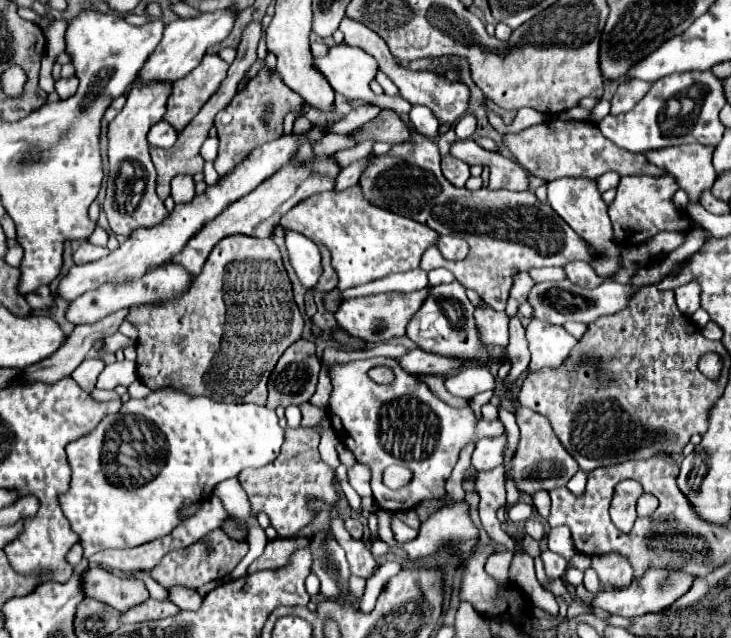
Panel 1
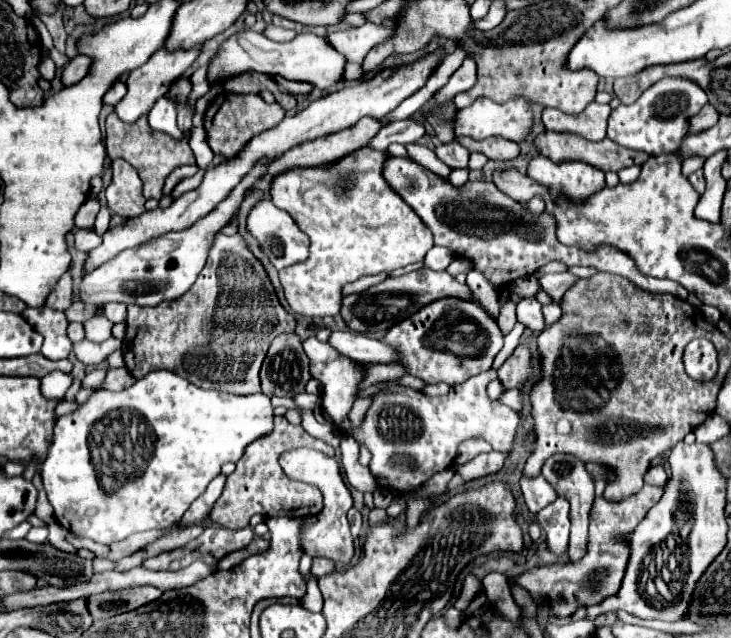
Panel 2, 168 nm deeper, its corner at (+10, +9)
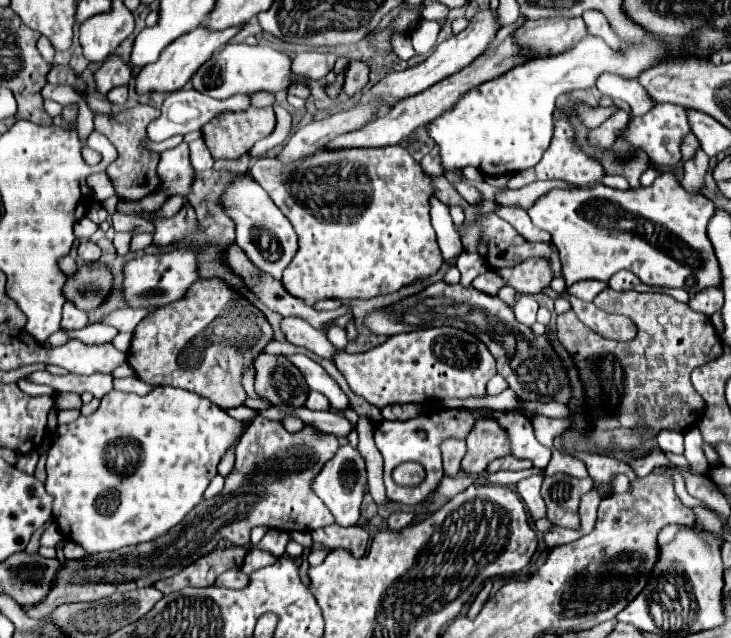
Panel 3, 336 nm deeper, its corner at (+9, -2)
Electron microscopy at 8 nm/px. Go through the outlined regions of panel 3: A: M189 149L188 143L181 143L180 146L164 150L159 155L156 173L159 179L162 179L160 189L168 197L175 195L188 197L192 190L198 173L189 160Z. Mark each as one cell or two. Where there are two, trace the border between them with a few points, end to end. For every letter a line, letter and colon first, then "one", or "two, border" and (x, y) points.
A: one

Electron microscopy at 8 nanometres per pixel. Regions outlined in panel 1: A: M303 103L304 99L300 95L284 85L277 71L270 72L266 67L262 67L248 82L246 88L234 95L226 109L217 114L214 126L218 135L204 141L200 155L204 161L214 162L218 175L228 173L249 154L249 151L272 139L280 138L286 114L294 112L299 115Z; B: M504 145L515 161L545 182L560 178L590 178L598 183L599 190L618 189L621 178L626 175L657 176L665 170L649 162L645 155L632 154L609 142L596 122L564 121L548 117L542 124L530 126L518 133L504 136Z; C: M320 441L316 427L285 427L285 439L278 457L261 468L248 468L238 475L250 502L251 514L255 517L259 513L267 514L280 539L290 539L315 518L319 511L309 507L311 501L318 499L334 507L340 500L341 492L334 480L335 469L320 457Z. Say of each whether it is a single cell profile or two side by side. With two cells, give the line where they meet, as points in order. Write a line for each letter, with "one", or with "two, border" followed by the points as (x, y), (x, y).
A: two, border (217, 136), (219, 143), (217, 154), (213, 161)
B: two, border (622, 177), (616, 172), (606, 172), (595, 179)
C: one

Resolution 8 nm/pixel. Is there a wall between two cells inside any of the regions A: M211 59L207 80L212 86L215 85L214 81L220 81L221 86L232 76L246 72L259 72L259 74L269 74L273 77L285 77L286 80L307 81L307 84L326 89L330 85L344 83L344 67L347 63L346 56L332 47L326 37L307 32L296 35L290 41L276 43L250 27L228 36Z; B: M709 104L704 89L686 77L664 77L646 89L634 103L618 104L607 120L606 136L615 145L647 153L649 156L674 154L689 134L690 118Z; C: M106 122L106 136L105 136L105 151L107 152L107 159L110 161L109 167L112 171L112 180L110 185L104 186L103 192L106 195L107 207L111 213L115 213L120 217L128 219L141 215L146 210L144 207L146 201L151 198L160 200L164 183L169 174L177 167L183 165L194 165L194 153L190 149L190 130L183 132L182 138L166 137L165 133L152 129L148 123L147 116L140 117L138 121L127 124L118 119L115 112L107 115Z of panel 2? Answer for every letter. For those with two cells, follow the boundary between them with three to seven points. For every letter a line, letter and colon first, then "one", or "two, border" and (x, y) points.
A: one
B: one
C: two, border (110, 161), (120, 157), (137, 172), (142, 181), (142, 193), (147, 199)

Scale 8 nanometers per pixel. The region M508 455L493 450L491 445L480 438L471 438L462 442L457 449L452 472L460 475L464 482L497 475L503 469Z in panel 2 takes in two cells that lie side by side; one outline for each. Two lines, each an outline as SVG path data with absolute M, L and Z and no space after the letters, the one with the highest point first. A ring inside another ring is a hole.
M480 438L468 439L458 447L455 464L465 464L481 453L487 453L490 450L493 450L493 448L484 440Z
M490 450L487 453L481 453L465 464L453 464L452 472L460 475L464 482L474 481L475 479L487 478L489 475L497 475L503 469L505 459L508 455L504 452Z

